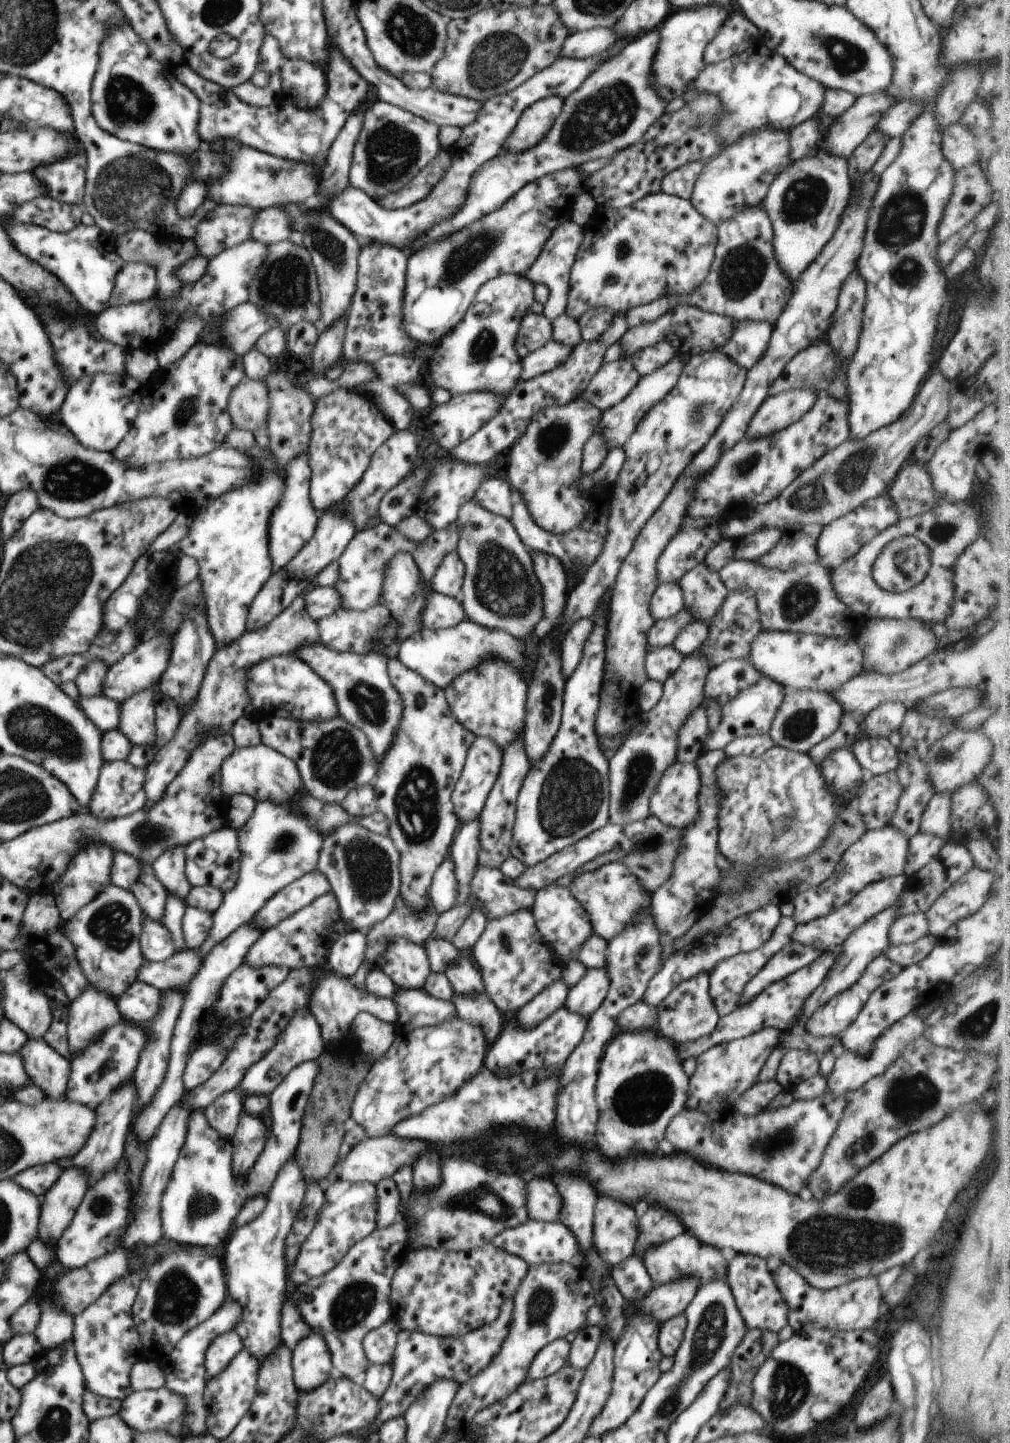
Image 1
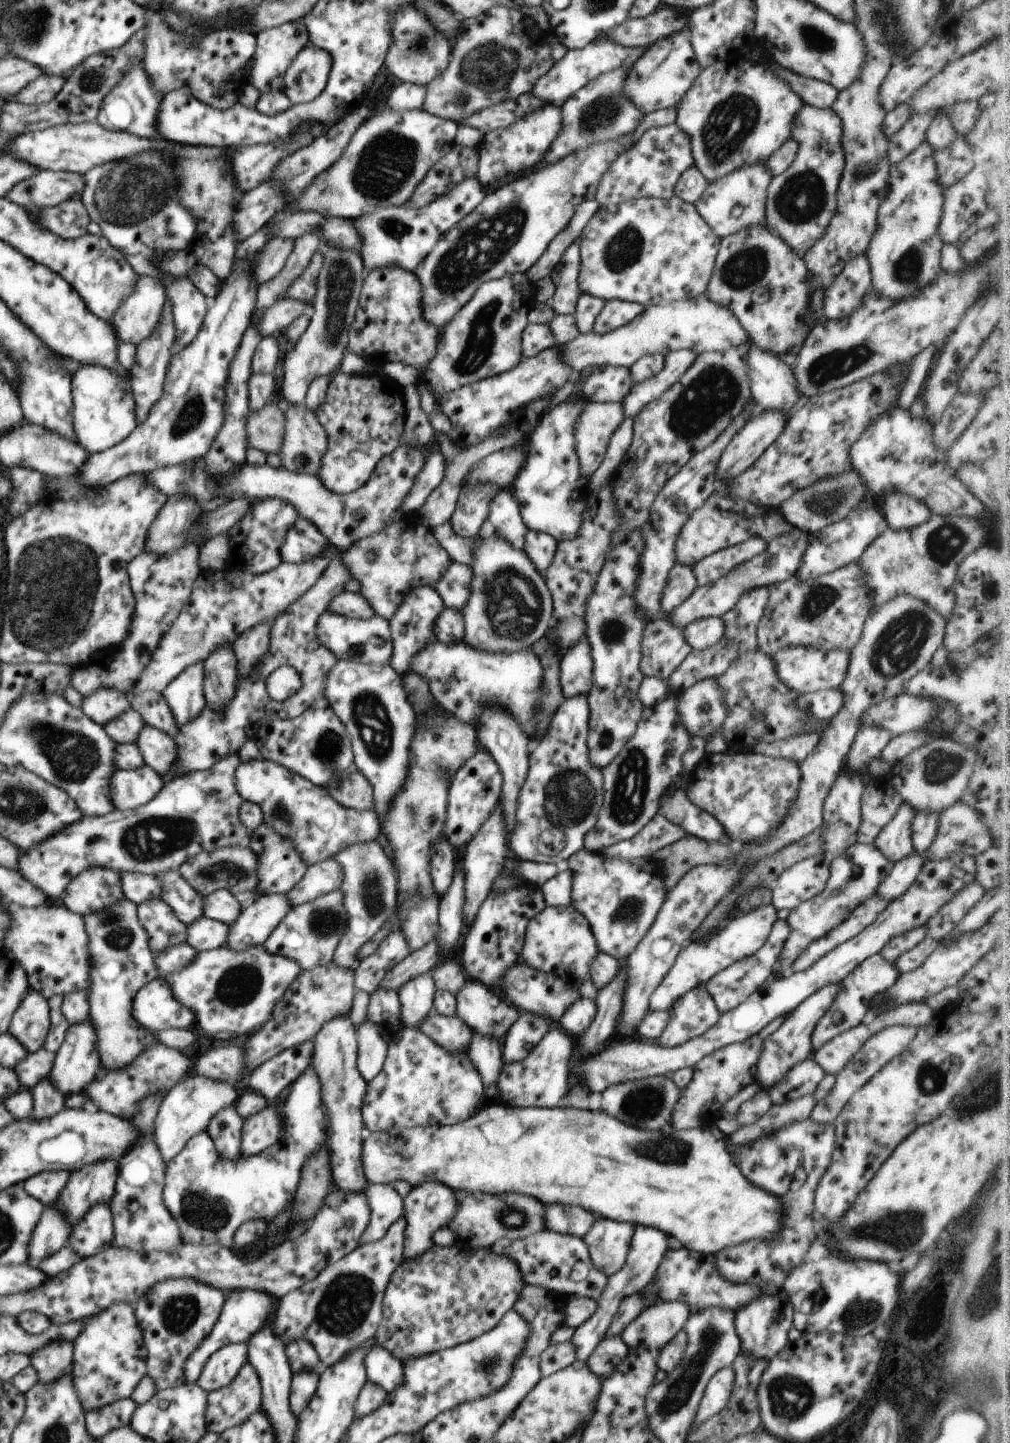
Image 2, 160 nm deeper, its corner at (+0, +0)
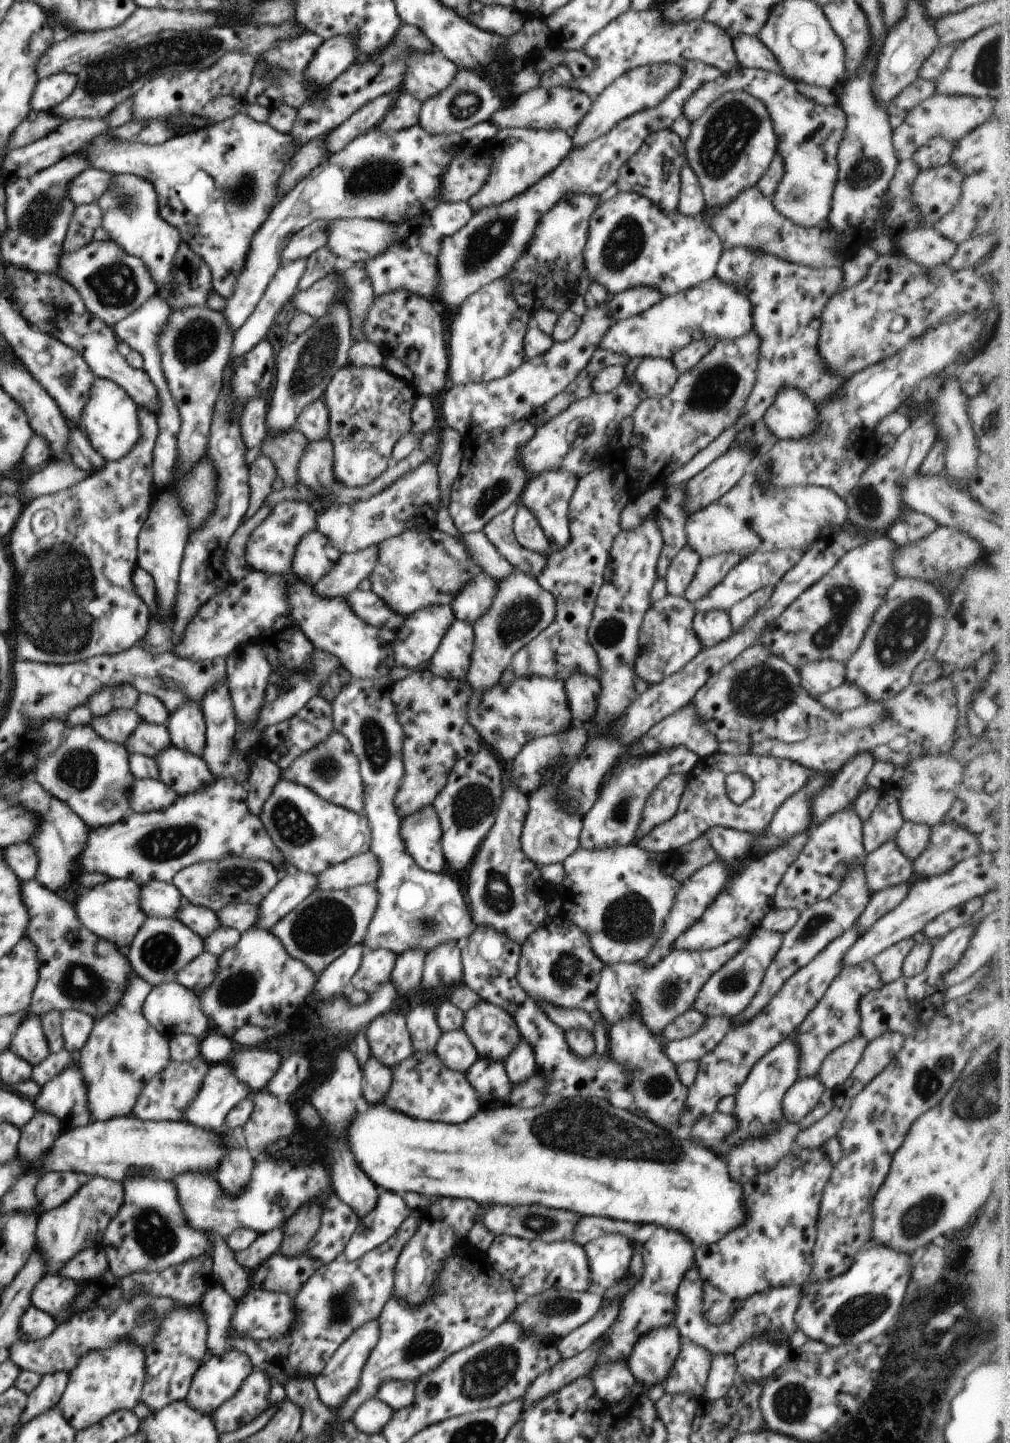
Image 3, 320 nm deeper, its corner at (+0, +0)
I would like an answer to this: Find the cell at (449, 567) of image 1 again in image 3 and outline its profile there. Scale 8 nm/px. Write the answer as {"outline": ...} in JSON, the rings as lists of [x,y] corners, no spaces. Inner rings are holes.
{"outline":[[[484,572],[474,577],[449,604],[456,619],[473,625],[492,606],[499,589],[498,581]]]}

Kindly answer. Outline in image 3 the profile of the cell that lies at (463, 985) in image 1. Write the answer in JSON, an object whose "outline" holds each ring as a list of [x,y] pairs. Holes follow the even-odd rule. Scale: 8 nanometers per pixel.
{"outline":[[[484,1000],[465,1012],[462,1029],[472,1041],[480,1059],[487,1058],[490,1061],[498,1061],[499,1063],[504,1063],[521,1041],[521,1034],[514,1019],[500,1007]]]}

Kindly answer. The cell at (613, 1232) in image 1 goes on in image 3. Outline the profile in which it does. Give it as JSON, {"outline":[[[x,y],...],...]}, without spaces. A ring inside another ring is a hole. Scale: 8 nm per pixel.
{"outline":[[[607,1234],[585,1244],[591,1285],[598,1284],[607,1291],[620,1282],[629,1272],[636,1246],[627,1236],[620,1234]]]}

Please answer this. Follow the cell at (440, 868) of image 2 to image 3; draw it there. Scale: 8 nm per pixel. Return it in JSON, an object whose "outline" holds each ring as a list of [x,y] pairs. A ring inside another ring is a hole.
{"outline":[[[433,803],[402,818],[399,831],[406,852],[422,870],[440,873],[446,868],[441,828]]]}

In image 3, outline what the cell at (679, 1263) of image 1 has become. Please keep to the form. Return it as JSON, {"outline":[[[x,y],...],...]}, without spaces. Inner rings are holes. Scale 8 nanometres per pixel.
{"outline":[[[690,1270],[686,1278],[680,1283],[675,1303],[676,1322],[673,1326],[680,1333],[680,1342],[693,1342],[708,1350],[711,1355],[731,1354],[736,1352],[740,1345],[749,1339],[764,1336],[770,1343],[789,1342],[791,1336],[799,1330],[795,1321],[795,1314],[800,1304],[801,1286],[774,1287],[752,1295],[747,1298],[735,1312],[730,1322],[714,1326],[703,1317],[702,1304],[702,1278],[698,1270]]]}

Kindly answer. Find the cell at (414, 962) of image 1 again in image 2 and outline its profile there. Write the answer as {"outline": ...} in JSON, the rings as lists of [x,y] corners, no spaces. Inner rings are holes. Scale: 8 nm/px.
{"outline":[[[430,972],[417,976],[398,990],[401,1002],[402,1026],[418,1029],[423,1020],[434,1011],[434,997],[437,988]]]}

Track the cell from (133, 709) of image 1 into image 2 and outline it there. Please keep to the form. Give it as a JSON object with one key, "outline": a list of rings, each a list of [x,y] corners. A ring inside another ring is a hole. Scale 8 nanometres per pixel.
{"outline":[[[146,725],[136,741],[144,762],[160,776],[170,775],[177,761],[175,740],[165,732]]]}

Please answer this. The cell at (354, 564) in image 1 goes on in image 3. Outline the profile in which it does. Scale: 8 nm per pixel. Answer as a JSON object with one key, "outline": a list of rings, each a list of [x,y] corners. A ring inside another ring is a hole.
{"outline":[[[418,524],[398,536],[383,540],[378,546],[377,563],[369,576],[371,590],[394,612],[403,615],[411,615],[429,606],[449,605],[464,585],[483,572],[483,568],[469,555],[469,548],[456,535],[443,533],[434,524]]]}

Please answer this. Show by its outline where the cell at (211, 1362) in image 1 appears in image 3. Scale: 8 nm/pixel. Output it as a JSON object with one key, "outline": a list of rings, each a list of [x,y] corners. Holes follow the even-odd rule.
{"outline":[[[240,1351],[223,1352],[221,1355],[214,1355],[200,1365],[195,1372],[190,1390],[185,1401],[198,1413],[208,1415],[211,1418],[219,1406],[222,1406],[228,1399],[231,1399],[243,1382],[253,1373],[254,1366],[247,1354]]]}

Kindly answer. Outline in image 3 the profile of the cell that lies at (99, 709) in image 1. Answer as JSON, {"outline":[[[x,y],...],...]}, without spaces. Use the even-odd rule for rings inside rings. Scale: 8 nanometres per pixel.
{"outline":[[[141,722],[129,736],[125,746],[129,753],[155,758],[171,746],[171,736],[167,725]]]}

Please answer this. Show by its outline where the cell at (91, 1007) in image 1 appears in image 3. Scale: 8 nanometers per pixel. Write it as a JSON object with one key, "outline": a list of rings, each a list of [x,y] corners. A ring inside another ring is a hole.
{"outline":[[[78,1059],[57,1077],[43,1084],[32,1101],[37,1111],[56,1117],[64,1130],[83,1127],[91,1122],[87,1088]]]}

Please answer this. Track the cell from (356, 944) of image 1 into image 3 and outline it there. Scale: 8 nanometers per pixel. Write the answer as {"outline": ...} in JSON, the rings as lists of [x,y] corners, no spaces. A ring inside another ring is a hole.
{"outline":[[[387,677],[375,679],[356,678],[351,680],[340,691],[340,694],[331,702],[333,713],[333,728],[342,733],[351,744],[353,753],[358,757],[360,763],[361,777],[365,790],[364,814],[368,818],[371,830],[372,851],[380,861],[381,871],[378,880],[374,883],[377,888],[377,909],[367,928],[366,936],[362,944],[368,949],[386,949],[396,956],[414,949],[424,949],[430,952],[437,946],[458,941],[461,945],[471,937],[478,926],[472,922],[468,906],[464,902],[464,894],[456,880],[448,874],[433,873],[422,870],[412,856],[406,852],[404,841],[400,836],[400,825],[402,817],[398,816],[395,809],[394,796],[399,789],[400,781],[404,774],[404,762],[401,757],[401,746],[404,731],[395,715],[395,706],[391,699],[393,684]]]}

